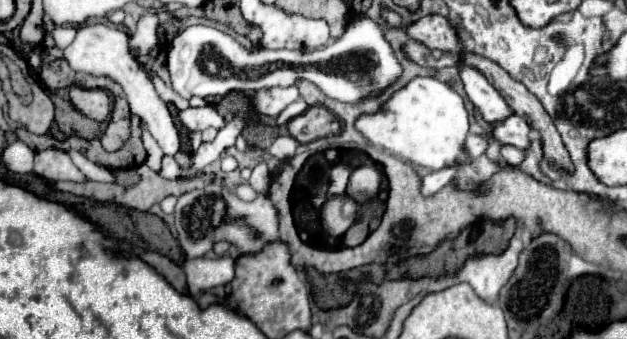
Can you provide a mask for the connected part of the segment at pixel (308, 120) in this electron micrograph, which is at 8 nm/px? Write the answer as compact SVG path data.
M312 106L302 116L296 116L288 122L288 132L298 142L312 142L324 136L340 134L340 130L340 120L324 106Z

